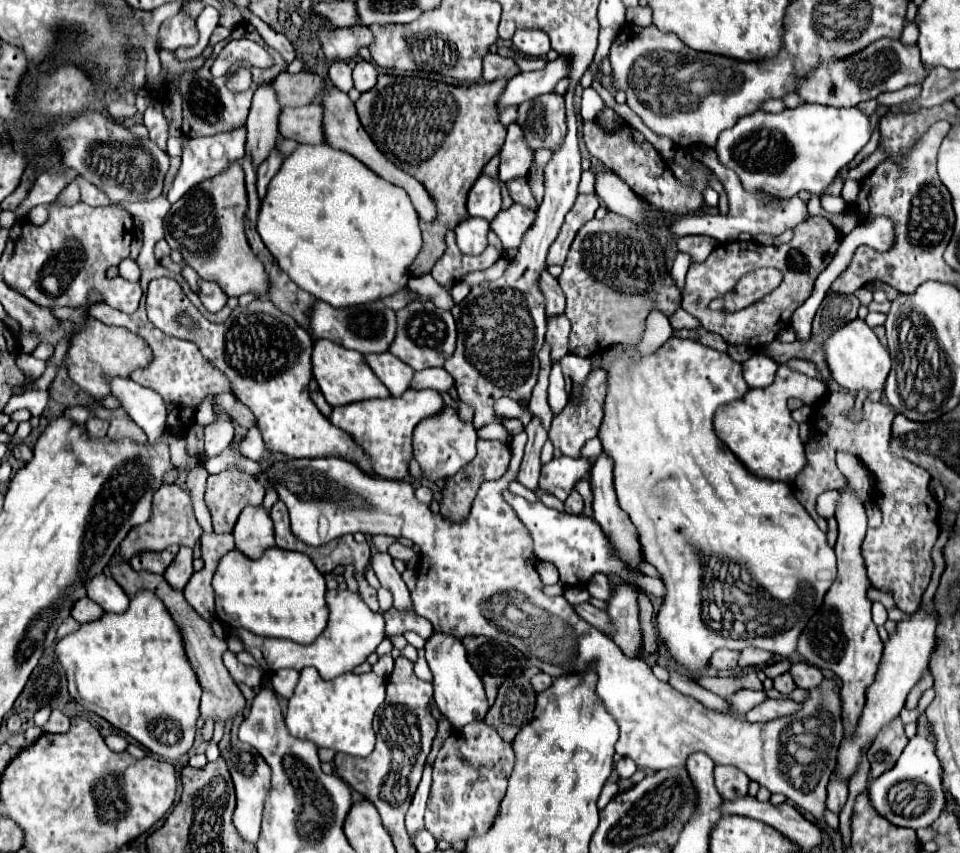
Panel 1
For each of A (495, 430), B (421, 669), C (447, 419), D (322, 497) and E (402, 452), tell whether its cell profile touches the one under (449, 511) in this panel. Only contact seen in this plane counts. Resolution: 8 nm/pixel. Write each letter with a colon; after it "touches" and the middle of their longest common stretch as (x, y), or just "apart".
A: touches (494, 439)
B: apart
C: touches (468, 463)
D: touches (478, 489)
E: apart

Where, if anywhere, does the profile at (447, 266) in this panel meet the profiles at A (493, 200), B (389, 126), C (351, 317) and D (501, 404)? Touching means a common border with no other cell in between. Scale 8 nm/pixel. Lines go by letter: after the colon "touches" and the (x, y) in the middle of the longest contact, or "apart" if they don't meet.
A: apart
B: touches (444, 251)
C: apart
D: apart

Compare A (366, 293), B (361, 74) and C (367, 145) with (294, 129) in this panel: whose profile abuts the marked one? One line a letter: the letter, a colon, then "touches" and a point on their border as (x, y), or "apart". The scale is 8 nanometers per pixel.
A: touches (312, 144)
B: apart
C: touches (322, 123)

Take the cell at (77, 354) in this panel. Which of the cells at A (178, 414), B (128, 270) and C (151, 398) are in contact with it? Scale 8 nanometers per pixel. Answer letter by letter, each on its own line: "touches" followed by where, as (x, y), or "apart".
A: touches (132, 332)
B: apart
C: touches (112, 379)

